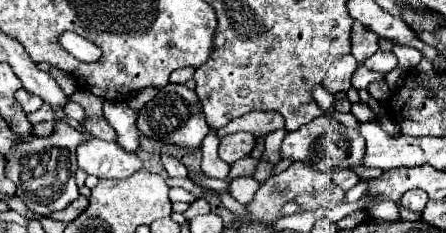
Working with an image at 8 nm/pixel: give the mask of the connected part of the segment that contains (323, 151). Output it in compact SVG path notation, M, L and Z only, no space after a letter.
M320 115L314 121L302 125L298 131L292 131L284 137L282 147L280 147L280 157L282 157L282 161L284 159L290 159L292 163L300 161L304 165L310 165L310 167L322 171L322 173L332 173L338 169L348 169L358 159L362 159L364 157L364 141L362 141L360 131L348 129L328 115Z

